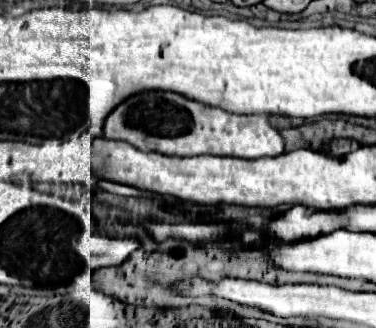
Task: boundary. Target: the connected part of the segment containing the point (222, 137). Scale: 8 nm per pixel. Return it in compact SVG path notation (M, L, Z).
M147 90L123 100L105 120L103 136L125 140L143 152L161 152L175 156L237 156L263 158L285 152L285 138L265 114L229 114L223 108L205 106L177 92Z

